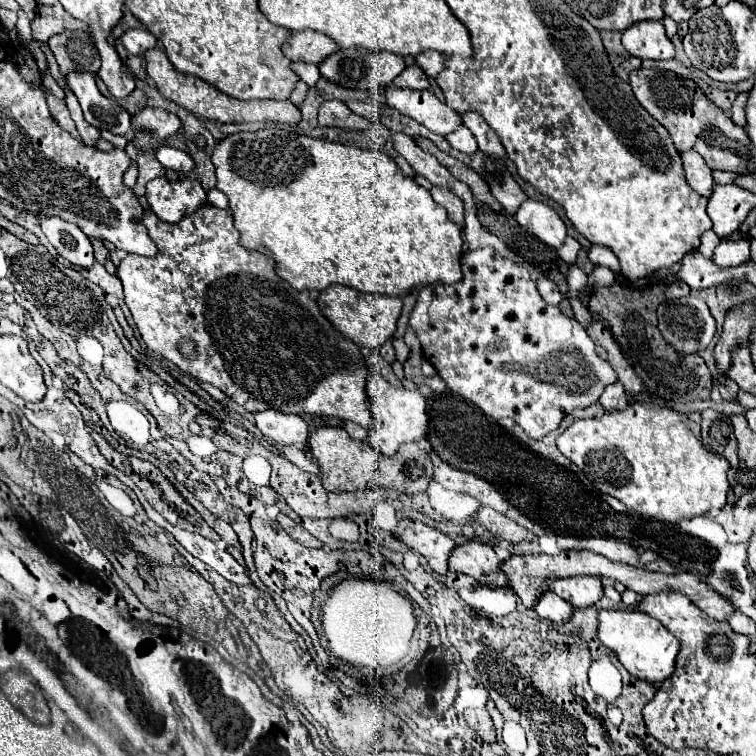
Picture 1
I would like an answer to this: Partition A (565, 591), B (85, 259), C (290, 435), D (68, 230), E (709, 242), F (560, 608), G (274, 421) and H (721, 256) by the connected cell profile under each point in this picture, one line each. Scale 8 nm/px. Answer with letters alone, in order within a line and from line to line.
A
B D
C G
E
F
H

